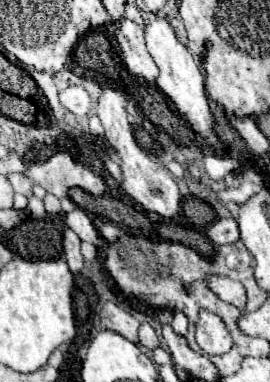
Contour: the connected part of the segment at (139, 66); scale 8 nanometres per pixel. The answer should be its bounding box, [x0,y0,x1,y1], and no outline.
[116,18,158,82]

